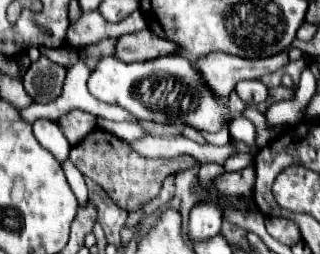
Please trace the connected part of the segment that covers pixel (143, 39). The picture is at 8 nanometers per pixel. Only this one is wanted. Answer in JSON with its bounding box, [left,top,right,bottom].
[116,29,176,63]

